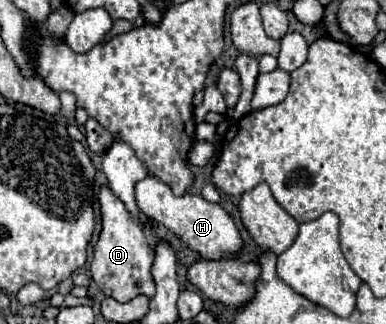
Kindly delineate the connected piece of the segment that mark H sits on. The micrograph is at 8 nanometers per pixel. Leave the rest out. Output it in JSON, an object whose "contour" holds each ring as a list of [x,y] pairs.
{"contour":[[[147,176],[137,184],[137,204],[139,208],[161,222],[167,230],[171,230],[177,238],[181,238],[183,244],[187,244],[193,252],[197,252],[201,258],[207,260],[223,260],[223,258],[237,258],[237,254],[243,248],[243,238],[233,224],[231,216],[213,202],[203,200],[201,196],[195,194],[185,194],[185,196],[175,196],[167,184],[161,180],[155,180],[153,176]]]}

